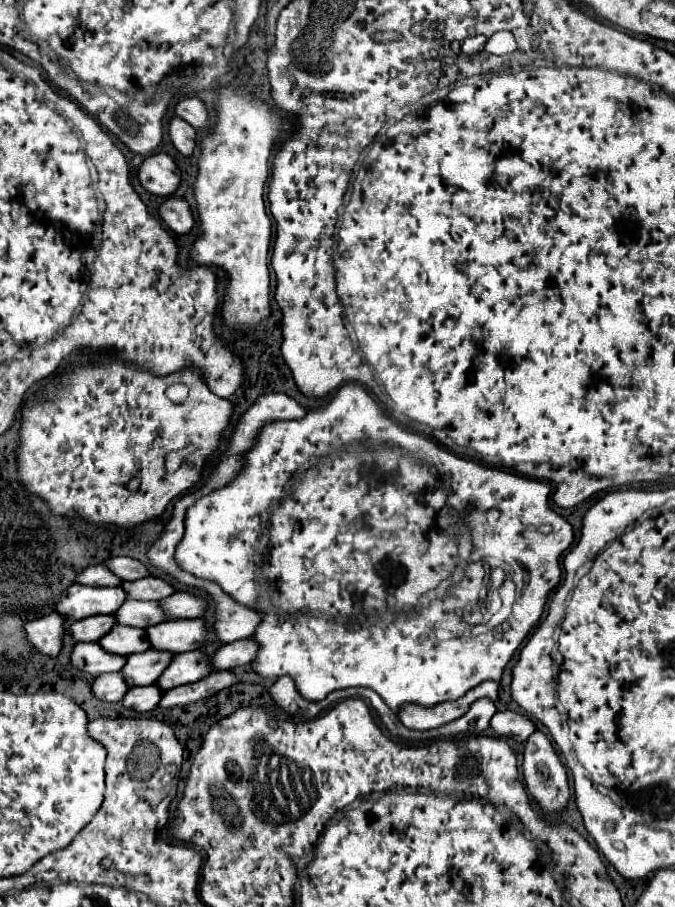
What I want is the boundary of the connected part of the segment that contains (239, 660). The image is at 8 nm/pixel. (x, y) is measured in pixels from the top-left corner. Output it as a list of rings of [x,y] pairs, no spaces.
[[[246,637],[246,639],[238,639],[234,643],[222,645],[214,657],[214,669],[234,669],[240,665],[248,665],[254,661],[254,655],[258,653],[258,643],[254,643],[254,639]]]

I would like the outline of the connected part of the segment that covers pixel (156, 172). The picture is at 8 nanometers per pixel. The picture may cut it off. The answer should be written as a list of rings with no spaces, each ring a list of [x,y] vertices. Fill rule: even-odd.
[[[156,153],[142,163],[138,169],[138,179],[146,191],[160,197],[170,197],[180,185],[180,169],[170,155]]]

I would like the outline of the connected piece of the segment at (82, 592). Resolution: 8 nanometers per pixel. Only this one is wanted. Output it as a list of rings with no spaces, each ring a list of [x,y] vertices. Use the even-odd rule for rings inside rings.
[[[72,585],[66,595],[56,605],[56,611],[68,619],[86,619],[92,615],[108,615],[116,613],[126,599],[124,587],[86,587],[86,585]]]

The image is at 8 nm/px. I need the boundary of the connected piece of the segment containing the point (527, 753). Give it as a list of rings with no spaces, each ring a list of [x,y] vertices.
[[[534,731],[530,735],[530,739],[526,741],[526,749],[524,749],[524,761],[522,761],[522,769],[524,769],[524,783],[528,793],[540,803],[540,807],[544,811],[556,813],[560,809],[566,807],[568,799],[570,799],[570,787],[568,787],[568,775],[566,775],[566,767],[562,765],[560,757],[556,755],[552,743],[548,741],[548,737],[542,731]]]

